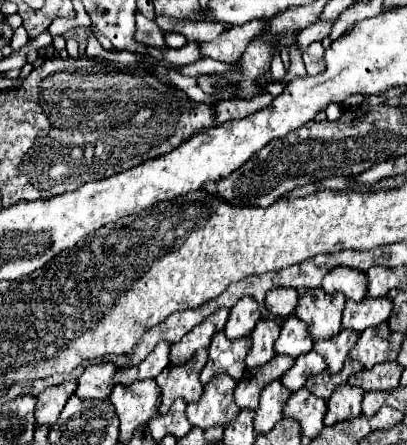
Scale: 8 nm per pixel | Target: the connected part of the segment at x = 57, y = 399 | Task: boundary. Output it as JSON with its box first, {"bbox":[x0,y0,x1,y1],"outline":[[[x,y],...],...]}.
{"bbox":[36,381,76,427],"outline":[[[66,381],[54,387],[48,387],[44,393],[38,395],[36,403],[36,425],[48,425],[52,427],[58,421],[58,415],[68,401],[68,397],[74,395],[76,381]]]}

